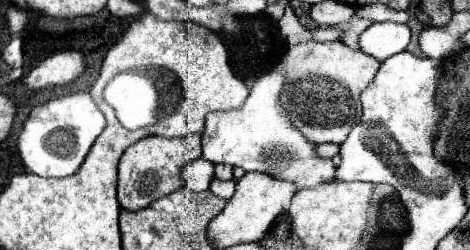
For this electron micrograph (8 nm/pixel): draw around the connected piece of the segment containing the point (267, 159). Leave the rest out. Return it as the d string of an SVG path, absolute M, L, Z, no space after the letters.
M271 69L255 79L255 85L251 87L251 93L243 107L239 111L219 111L219 113L209 113L205 121L205 131L203 131L203 159L211 163L225 163L233 167L243 167L245 171L259 171L267 173L271 177L291 181L295 183L297 191L317 187L325 181L335 179L335 165L331 159L323 159L317 155L317 145L309 143L299 129L293 127L291 119L283 113L281 109L281 87L285 85L285 73L281 69Z

